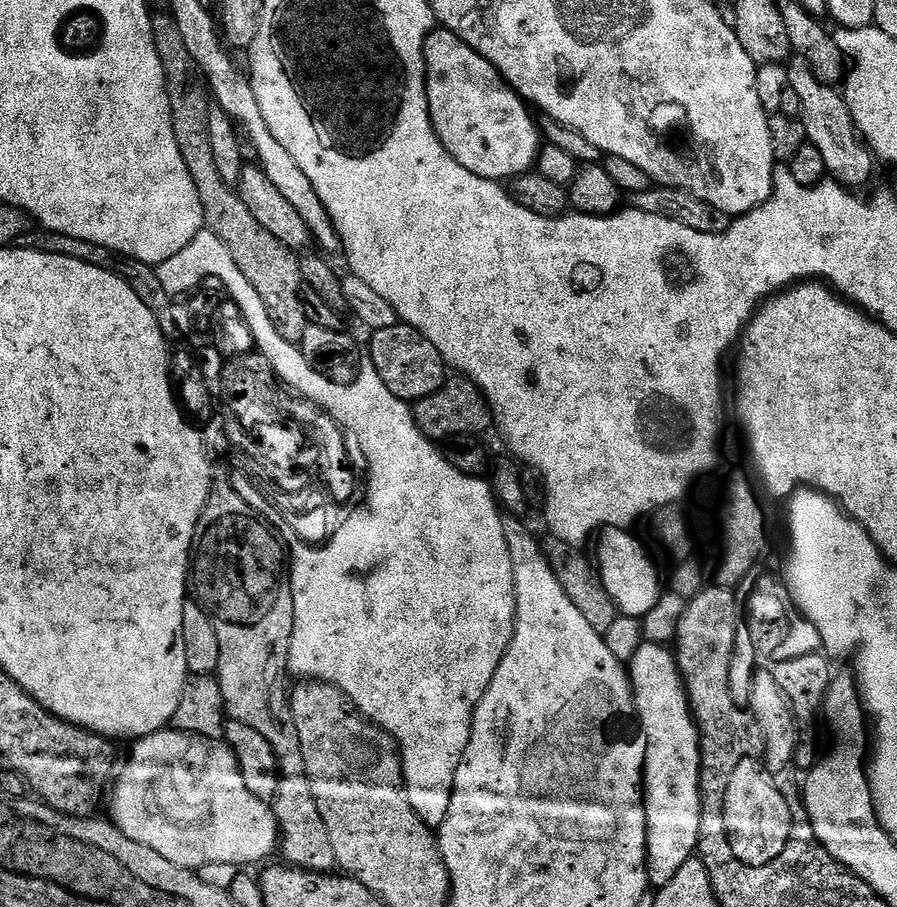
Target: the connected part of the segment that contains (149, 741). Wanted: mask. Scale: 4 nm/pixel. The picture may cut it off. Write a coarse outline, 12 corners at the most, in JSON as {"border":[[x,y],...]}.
{"border":[[141,736],[111,823],[179,868],[256,864],[276,817],[216,738]]}

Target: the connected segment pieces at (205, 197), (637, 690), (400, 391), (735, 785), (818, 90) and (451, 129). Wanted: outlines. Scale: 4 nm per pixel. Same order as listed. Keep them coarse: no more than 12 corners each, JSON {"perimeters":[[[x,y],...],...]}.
{"perimeters":[[[153,15],[174,142],[207,231],[299,345],[300,261],[218,174],[214,107],[176,20]],[[671,647],[630,661],[648,882],[693,859],[700,732]],[[416,328],[372,332],[371,368],[400,400],[445,383],[446,365]],[[744,758],[724,796],[732,854],[778,859],[793,835],[788,800]],[[800,58],[788,87],[828,176],[860,190],[874,156],[843,95]],[[437,27],[428,109],[458,166],[508,182],[542,147],[529,105]]]}

